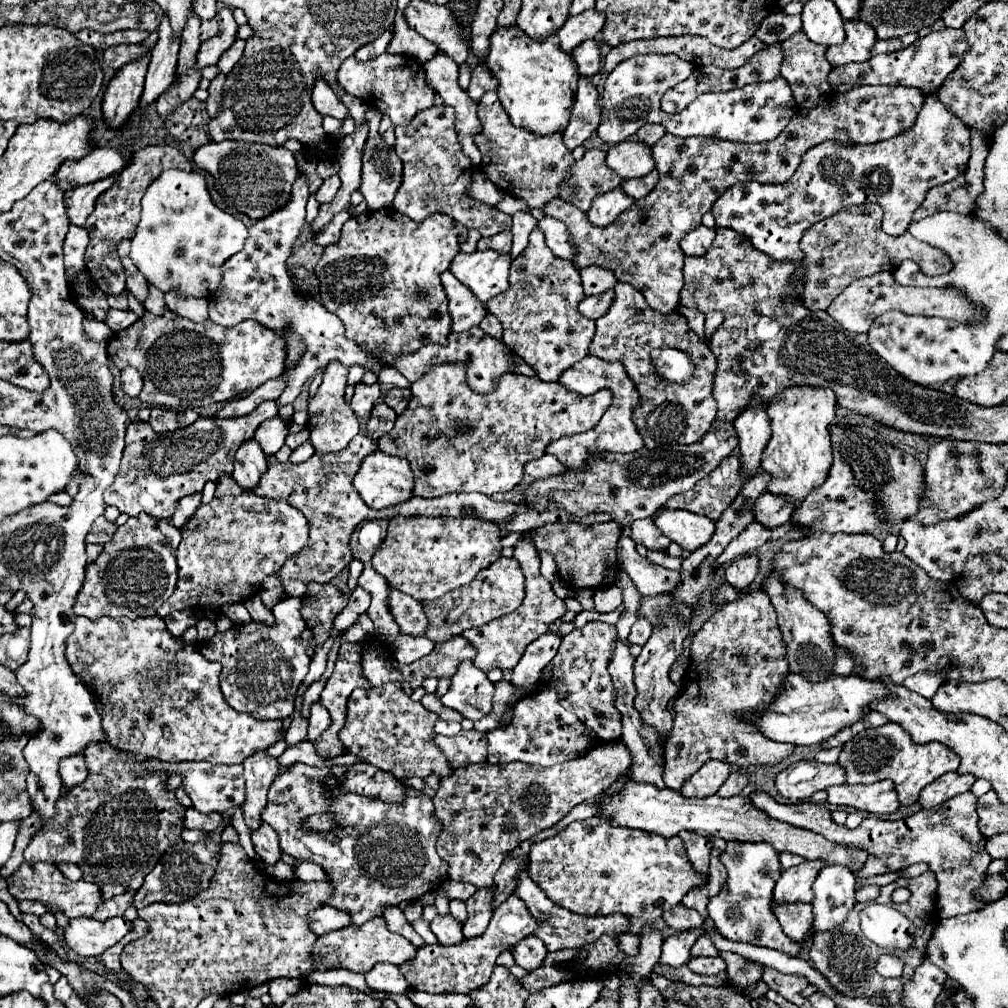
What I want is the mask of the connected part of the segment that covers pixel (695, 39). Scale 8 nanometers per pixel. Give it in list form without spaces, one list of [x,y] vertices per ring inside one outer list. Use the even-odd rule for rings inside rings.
[[[677,36],[677,38],[653,38],[653,40],[633,40],[633,42],[625,42],[625,44],[619,44],[615,48],[609,50],[609,54],[605,56],[603,60],[603,72],[609,74],[613,72],[613,68],[621,62],[621,60],[627,60],[629,56],[635,56],[635,54],[675,54],[691,64],[697,64],[697,66],[703,66],[703,64],[713,64],[713,66],[719,66],[719,68],[739,68],[743,66],[755,52],[759,50],[765,50],[767,44],[763,44],[757,36],[751,36],[749,40],[745,40],[741,46],[733,48],[733,50],[725,50],[725,48],[719,48],[715,44],[711,44],[707,38],[703,36]]]

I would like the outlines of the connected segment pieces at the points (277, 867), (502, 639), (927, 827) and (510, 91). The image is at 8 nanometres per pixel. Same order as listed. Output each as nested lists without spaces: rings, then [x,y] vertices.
[[[279,860],[279,864],[263,864],[265,866],[265,872],[269,874],[269,876],[273,876],[273,878],[295,878],[295,870],[293,870],[293,866],[289,866],[289,864],[285,864],[283,860]]]
[[[531,530],[525,532],[525,536],[517,542],[517,546],[513,550],[513,558],[517,558],[521,564],[525,564],[525,568],[523,568],[523,574],[525,574],[525,598],[523,598],[521,606],[515,612],[507,614],[507,616],[491,620],[489,624],[483,624],[481,628],[465,630],[461,634],[477,650],[473,664],[477,664],[477,668],[481,668],[483,672],[487,672],[491,668],[513,670],[515,664],[519,662],[519,658],[523,656],[525,648],[533,640],[537,640],[541,634],[545,634],[549,630],[551,622],[555,622],[557,618],[561,618],[567,612],[565,602],[559,600],[553,594],[551,584],[539,572],[539,552],[537,552],[537,548],[533,544],[533,532]]]
[[[755,790],[749,794],[753,800],[755,808],[761,808],[767,812],[767,816],[793,824],[797,828],[813,830],[821,836],[825,836],[831,842],[837,844],[847,844],[855,848],[867,850],[871,856],[865,862],[863,870],[857,872],[859,878],[875,876],[875,874],[885,874],[885,872],[895,872],[903,870],[911,864],[925,862],[929,868],[937,874],[939,880],[939,916],[949,918],[957,914],[969,914],[973,910],[985,908],[985,900],[975,896],[975,890],[981,888],[985,882],[985,870],[991,862],[991,856],[985,850],[985,838],[981,836],[977,828],[977,798],[967,792],[955,798],[949,798],[945,804],[931,808],[931,810],[919,810],[917,814],[903,818],[903,820],[881,820],[881,818],[865,818],[857,830],[849,830],[847,826],[839,826],[831,820],[829,808],[825,804],[813,804],[813,802],[799,802],[799,804],[779,804],[775,802],[767,792]]]
[[[497,28],[489,40],[489,54],[481,60],[499,80],[499,100],[515,126],[527,128],[537,136],[563,132],[573,106],[579,72],[575,60],[561,52],[557,36],[537,44],[521,28]]]

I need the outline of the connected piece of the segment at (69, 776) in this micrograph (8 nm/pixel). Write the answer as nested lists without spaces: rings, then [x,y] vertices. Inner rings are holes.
[[[73,756],[73,758],[67,758],[61,762],[61,780],[67,790],[81,784],[87,778],[87,772],[89,770],[87,770],[83,756]]]

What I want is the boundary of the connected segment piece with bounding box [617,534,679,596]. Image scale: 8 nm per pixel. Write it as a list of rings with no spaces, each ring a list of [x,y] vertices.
[[[621,536],[621,540],[617,542],[617,556],[621,568],[629,574],[641,594],[657,596],[661,592],[675,590],[679,582],[679,572],[651,564],[647,558],[639,556],[631,536]]]

